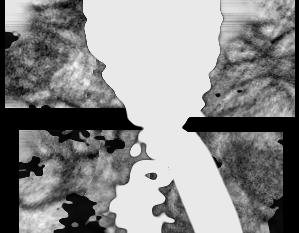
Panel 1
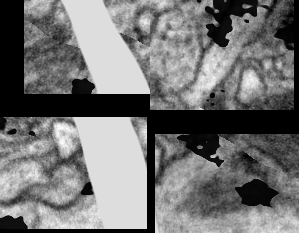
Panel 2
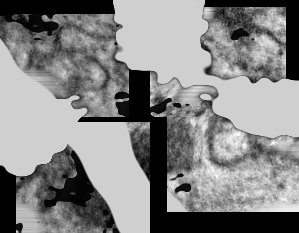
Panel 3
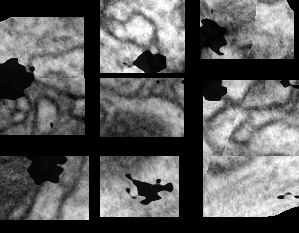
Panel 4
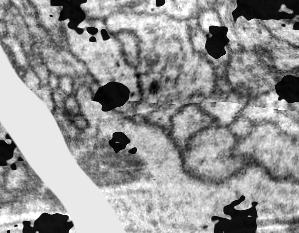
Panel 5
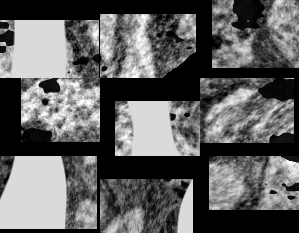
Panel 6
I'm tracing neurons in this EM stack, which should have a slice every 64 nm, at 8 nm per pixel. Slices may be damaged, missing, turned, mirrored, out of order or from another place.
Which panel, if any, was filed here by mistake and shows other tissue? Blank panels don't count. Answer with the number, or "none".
6

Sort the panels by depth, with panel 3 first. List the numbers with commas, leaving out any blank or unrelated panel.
3, 4, 5, 2, 1

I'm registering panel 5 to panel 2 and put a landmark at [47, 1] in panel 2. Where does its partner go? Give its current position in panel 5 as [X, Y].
[270, 24]

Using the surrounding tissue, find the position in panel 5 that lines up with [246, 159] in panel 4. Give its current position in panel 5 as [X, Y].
[217, 177]

